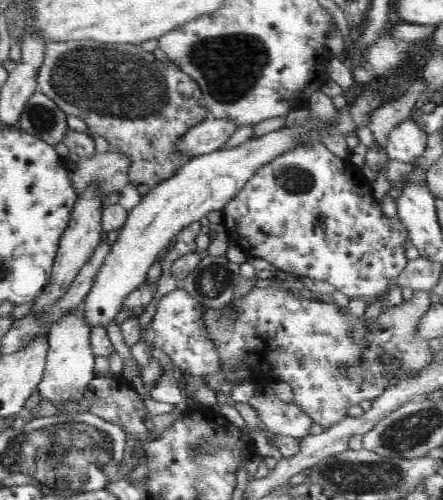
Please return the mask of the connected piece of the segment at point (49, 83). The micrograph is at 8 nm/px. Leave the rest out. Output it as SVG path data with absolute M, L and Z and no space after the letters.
M82 40L71 42L48 42L45 44L45 55L43 56L43 63L40 64L38 72L35 75L35 82L38 85L37 90L44 93L47 97L50 97L67 115L75 115L81 120L84 120L88 125L88 128L98 136L104 137L109 144L109 149L114 152L125 153L130 156L132 160L132 167L129 171L129 181L133 183L143 197L151 191L153 187L156 187L158 183L162 183L162 180L170 179L170 176L175 174L178 167L182 167L182 164L186 163L189 159L186 155L176 156L172 149L175 144L189 131L192 127L203 123L204 120L211 117L210 111L207 111L204 97L198 82L194 82L194 79L190 75L178 68L173 61L167 60L164 63L162 60L156 59L156 55L152 52L144 51L142 46L136 46L132 44L123 43L102 43L94 40Z

